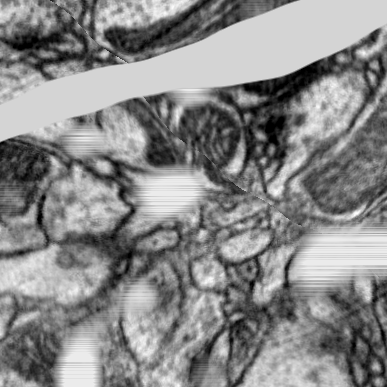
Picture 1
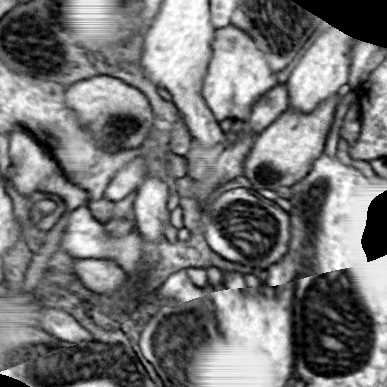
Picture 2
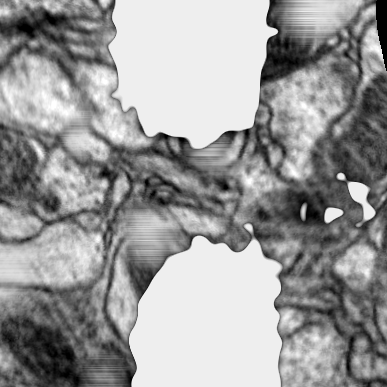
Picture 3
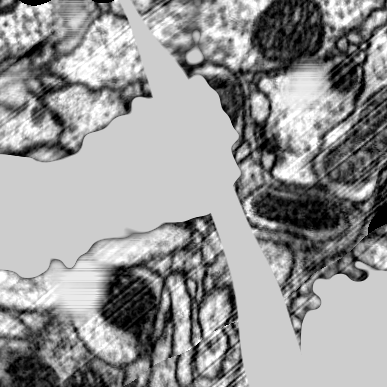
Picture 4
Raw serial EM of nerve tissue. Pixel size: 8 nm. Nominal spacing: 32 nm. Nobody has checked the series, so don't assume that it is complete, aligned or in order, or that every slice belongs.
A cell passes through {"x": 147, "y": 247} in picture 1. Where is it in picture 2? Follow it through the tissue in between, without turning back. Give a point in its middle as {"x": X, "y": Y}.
{"x": 181, "y": 144}

